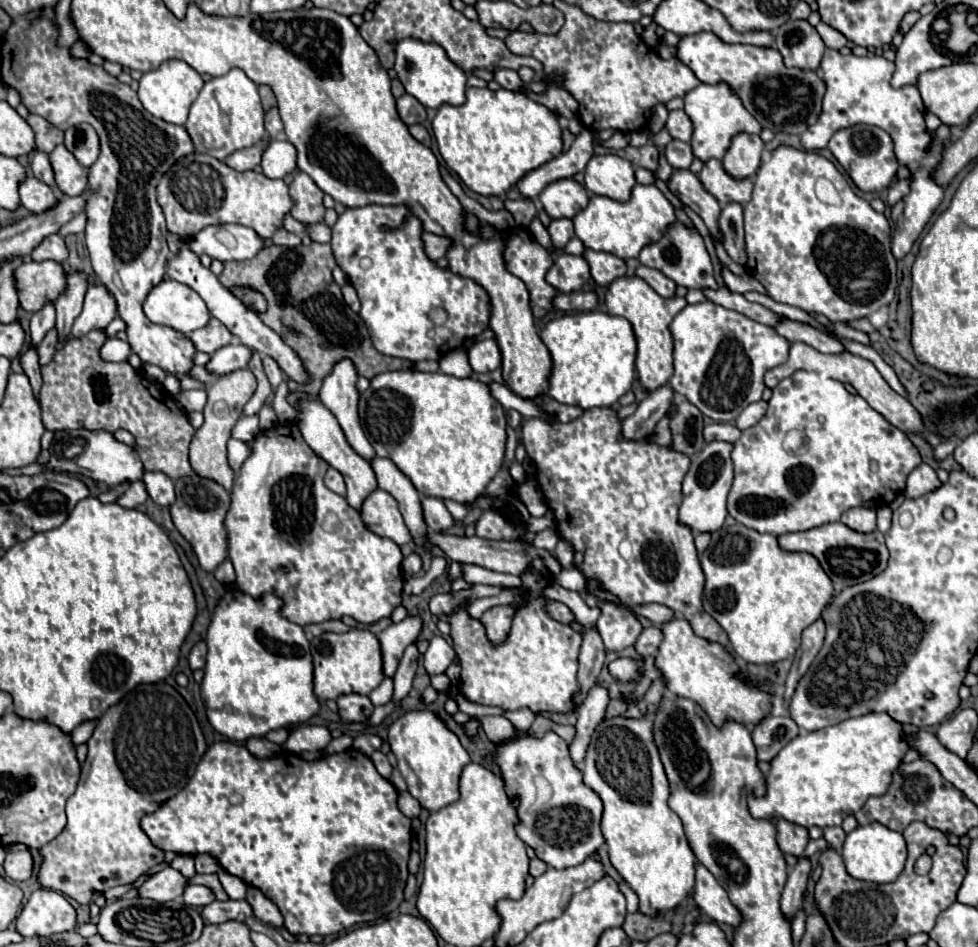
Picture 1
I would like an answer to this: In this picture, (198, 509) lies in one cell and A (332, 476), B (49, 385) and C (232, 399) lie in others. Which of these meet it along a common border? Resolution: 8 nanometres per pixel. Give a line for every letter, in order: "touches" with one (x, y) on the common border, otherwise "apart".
A: apart
B: touches (183, 477)
C: touches (212, 480)

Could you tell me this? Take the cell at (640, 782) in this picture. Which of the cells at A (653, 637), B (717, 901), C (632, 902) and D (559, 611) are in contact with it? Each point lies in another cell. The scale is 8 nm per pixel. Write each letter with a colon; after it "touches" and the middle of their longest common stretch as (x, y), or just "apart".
A: apart
B: touches (694, 877)
C: touches (635, 893)
D: apart

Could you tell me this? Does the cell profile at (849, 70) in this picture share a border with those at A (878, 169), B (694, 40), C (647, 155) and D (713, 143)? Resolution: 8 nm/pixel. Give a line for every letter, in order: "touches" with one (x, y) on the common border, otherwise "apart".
A: touches (872, 125)
B: touches (821, 103)
C: apart
D: apart

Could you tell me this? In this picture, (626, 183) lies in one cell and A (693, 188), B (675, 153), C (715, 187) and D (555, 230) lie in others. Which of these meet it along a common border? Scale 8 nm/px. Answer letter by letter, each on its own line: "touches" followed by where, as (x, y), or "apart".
A: apart
B: apart
C: apart
D: apart

